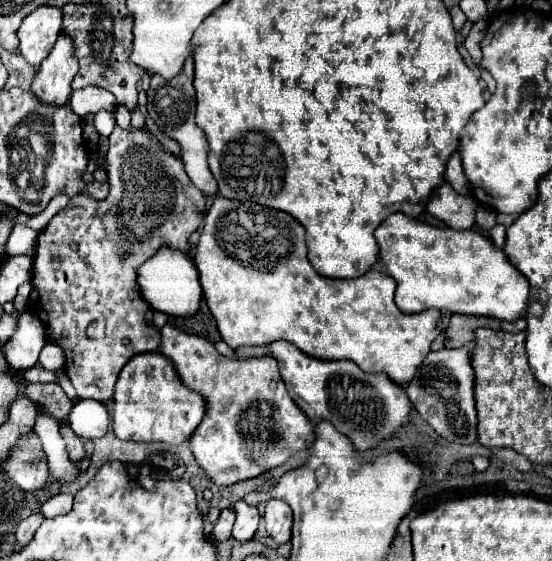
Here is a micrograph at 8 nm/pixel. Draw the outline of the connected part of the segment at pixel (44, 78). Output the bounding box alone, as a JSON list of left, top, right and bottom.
[30,35,78,107]

